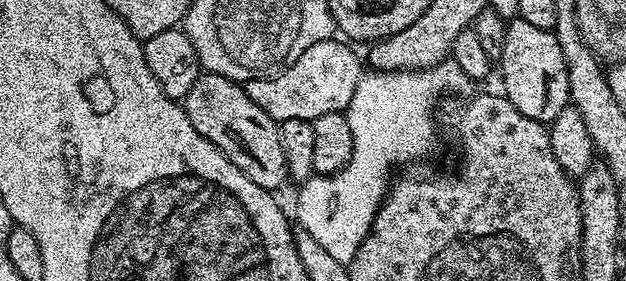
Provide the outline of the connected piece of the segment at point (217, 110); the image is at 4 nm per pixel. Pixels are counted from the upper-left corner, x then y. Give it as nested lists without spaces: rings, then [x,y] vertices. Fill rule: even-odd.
[[[199,73],[196,84],[192,84],[192,92],[188,92],[184,100],[184,109],[188,120],[192,120],[192,128],[216,144],[216,148],[220,148],[220,152],[224,152],[224,156],[228,156],[252,184],[278,192],[288,182],[279,123],[249,98],[245,85],[219,74]]]

